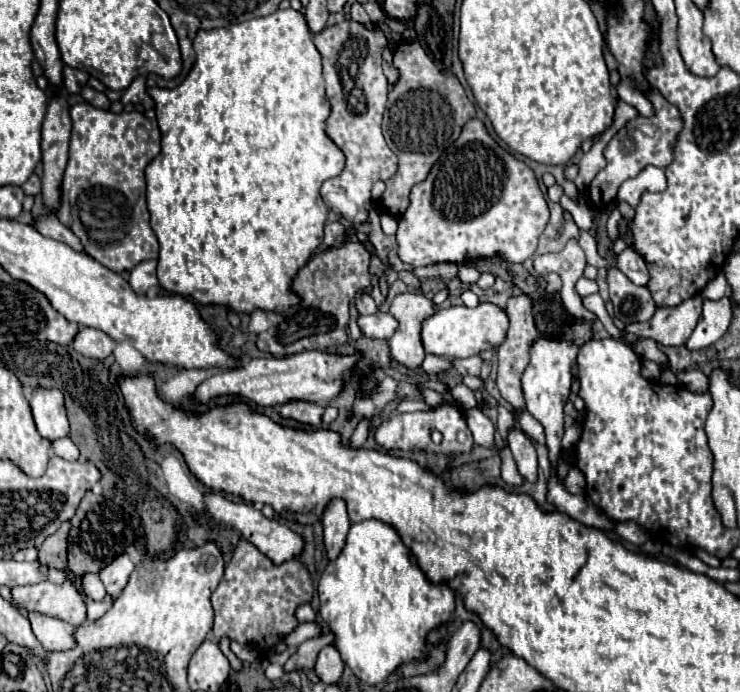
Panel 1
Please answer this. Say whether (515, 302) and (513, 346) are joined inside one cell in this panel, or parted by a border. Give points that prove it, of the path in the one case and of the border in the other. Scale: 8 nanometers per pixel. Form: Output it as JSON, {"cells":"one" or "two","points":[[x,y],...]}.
{"cells":"one","points":[[519,323]]}

